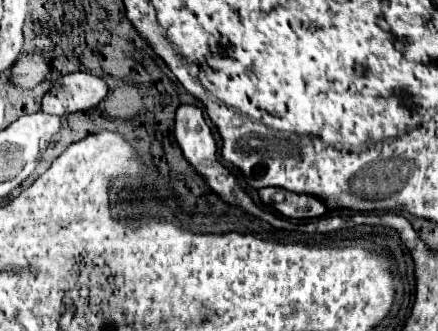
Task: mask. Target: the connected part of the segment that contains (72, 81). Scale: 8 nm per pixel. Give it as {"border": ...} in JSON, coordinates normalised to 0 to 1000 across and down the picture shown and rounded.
{"border":[[[162,221],[144,227],[94,305],[94,335],[130,353],[148,353],[176,335],[203,335],[221,323],[244,287],[244,257],[235,239],[208,221]]]}

